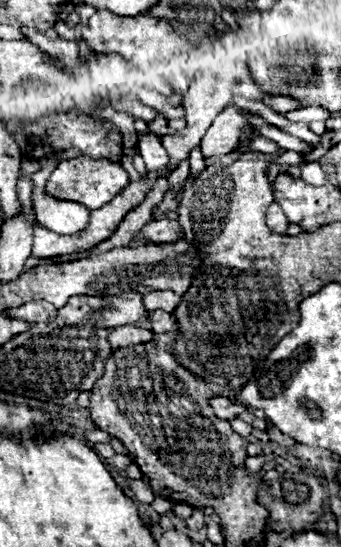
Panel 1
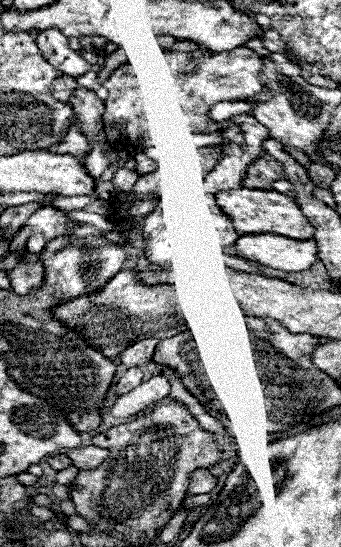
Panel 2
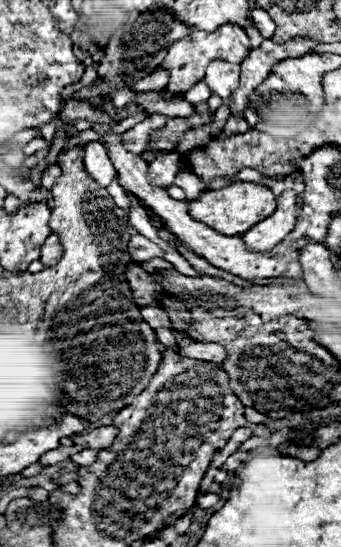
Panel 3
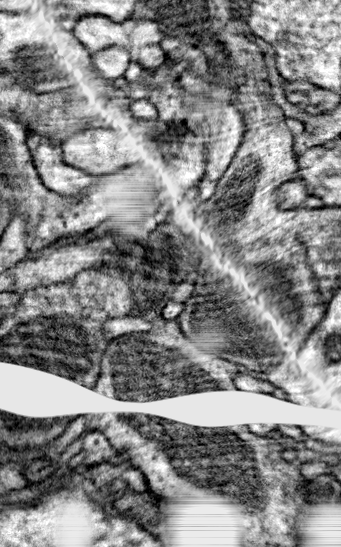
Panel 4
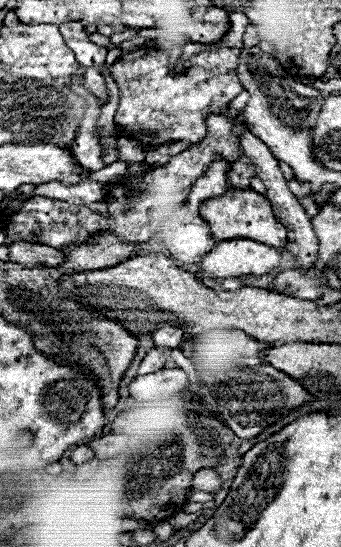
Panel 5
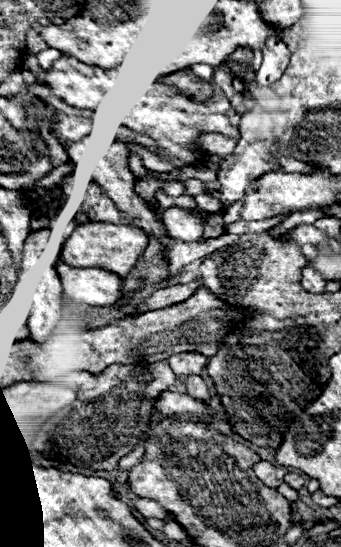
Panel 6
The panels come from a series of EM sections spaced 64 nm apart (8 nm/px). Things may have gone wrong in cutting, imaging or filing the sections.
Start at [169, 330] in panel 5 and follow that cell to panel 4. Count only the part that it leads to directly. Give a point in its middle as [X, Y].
[181, 292]

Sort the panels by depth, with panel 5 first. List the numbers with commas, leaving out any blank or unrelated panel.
5, 2, 6, 1, 3, 4

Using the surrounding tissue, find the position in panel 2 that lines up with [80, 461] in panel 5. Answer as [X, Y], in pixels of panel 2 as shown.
[62, 467]

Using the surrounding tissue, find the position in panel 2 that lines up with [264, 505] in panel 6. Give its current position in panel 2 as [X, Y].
[98, 486]

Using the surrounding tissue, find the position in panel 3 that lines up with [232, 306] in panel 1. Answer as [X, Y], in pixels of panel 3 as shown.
[88, 329]

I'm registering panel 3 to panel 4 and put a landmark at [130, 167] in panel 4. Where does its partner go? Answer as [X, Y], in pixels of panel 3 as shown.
[207, 228]

